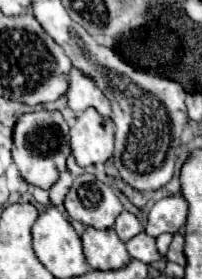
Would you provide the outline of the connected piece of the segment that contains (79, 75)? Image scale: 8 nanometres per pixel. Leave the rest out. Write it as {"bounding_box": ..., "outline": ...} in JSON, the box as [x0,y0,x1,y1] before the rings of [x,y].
{"bounding_box":[65,68,111,116],"outline":[[[71,68],[71,72],[69,72],[69,90],[67,90],[65,96],[67,96],[69,108],[75,110],[75,112],[83,112],[85,108],[93,106],[103,116],[111,114],[109,98],[79,68]]]}

